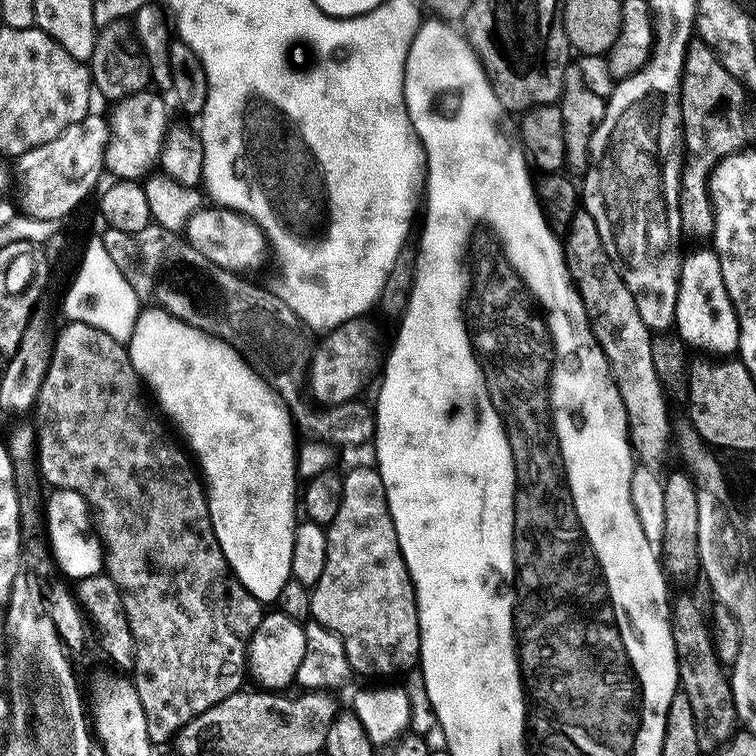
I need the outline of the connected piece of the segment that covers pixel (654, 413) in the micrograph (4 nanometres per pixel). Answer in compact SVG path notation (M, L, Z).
M577 211L563 245L570 278L576 284L584 303L594 338L606 354L612 377L618 386L618 394L622 394L628 419L628 438L632 441L635 459L643 467L655 469L655 464L663 462L668 448L670 452L668 435L672 432L672 424L668 421L670 403L664 396L663 385L654 370L651 353L653 333L648 331L642 318L638 318L634 298L626 290L618 270L608 259L602 246L602 237L598 234L598 226L594 226L594 218L590 218L588 212Z

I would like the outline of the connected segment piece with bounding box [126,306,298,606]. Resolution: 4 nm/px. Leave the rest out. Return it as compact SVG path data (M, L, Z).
M148 306L138 313L126 347L130 362L147 391L154 400L156 395L159 411L170 424L172 419L171 427L177 433L184 435L183 443L198 465L208 494L214 538L218 538L218 546L222 546L231 575L254 594L261 606L275 605L282 586L292 579L293 534L298 523L298 438L291 413L276 390L235 348L174 318L164 308Z

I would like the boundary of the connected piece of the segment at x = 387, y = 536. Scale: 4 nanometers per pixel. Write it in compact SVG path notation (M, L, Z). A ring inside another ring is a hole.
M375 467L352 468L342 476L344 489L342 490L342 502L338 506L338 514L327 525L328 549L326 550L326 570L322 570L322 578L311 589L312 615L311 619L326 627L336 636L340 636L344 643L346 658L353 673L361 672L364 676L396 676L399 672L408 672L417 667L420 658L420 627L418 626L418 610L416 609L416 591L412 585L412 579L408 573L406 562L402 558L402 550L398 546L398 534L394 530L394 522L390 518L390 510L386 503L386 490L382 486L382 478Z

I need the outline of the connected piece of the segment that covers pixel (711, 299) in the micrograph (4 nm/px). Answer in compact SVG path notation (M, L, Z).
M705 246L705 248L698 249L697 252L692 252L689 256L687 253L683 257L680 265L680 285L676 299L674 328L685 345L700 348L696 350L704 354L732 354L740 347L740 327L738 326L736 311L730 302L730 294L726 294L726 282L722 282L722 266L711 247Z

